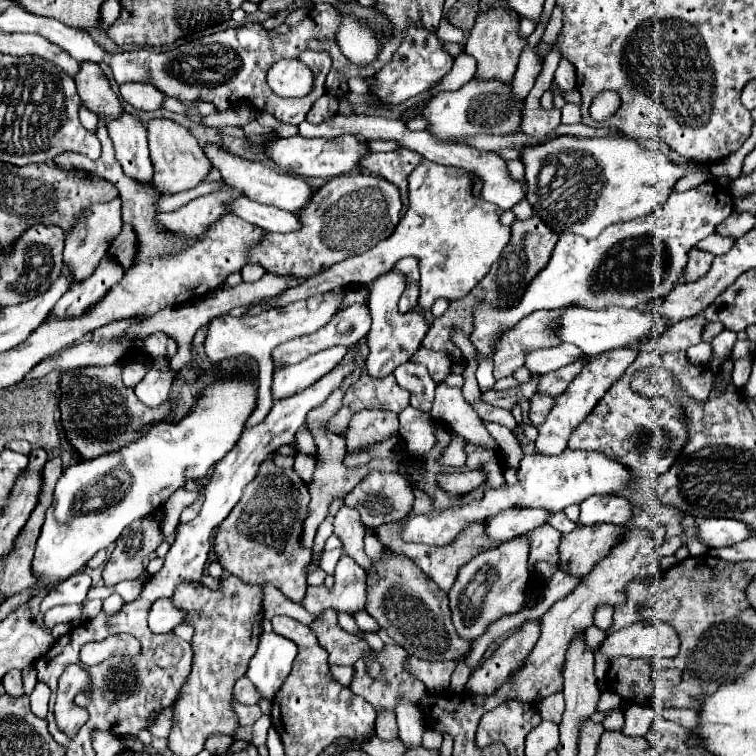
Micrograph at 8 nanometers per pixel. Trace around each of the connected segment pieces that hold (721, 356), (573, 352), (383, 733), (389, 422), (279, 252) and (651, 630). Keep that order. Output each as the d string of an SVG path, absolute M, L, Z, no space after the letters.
M724 329L718 337L712 339L712 349L714 349L714 359L710 361L710 369L716 373L716 369L720 367L720 363L728 357L732 345L736 341L736 333L730 329Z
M562 343L558 347L548 347L548 349L538 349L532 351L530 357L526 357L526 367L530 369L532 375L544 375L550 371L556 371L568 363L574 363L582 351L570 343Z
M381 710L378 712L376 723L376 736L385 741L398 738L398 726L396 716L391 711Z
M362 409L350 419L346 433L346 453L370 451L372 445L382 443L398 433L398 415L392 411Z
M342 175L318 189L318 203L310 203L302 215L302 231L294 235L266 235L250 253L250 263L260 263L274 275L310 277L350 255L368 251L374 243L386 239L400 219L400 191L394 183L372 175Z
M640 621L630 627L624 627L614 634L610 634L603 642L602 646L595 652L594 674L598 681L604 680L610 667L610 661L613 657L628 655L628 657L674 657L678 653L680 641L676 631L662 621Z

